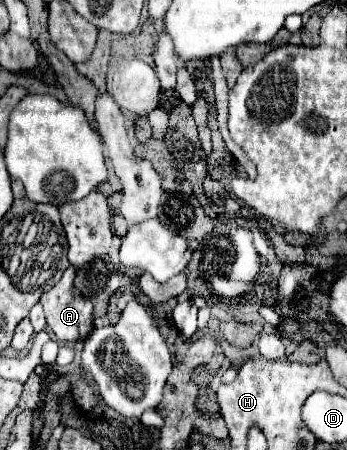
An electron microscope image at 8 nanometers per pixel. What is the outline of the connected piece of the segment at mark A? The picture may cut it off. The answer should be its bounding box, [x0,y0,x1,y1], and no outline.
[39,266,93,340]

